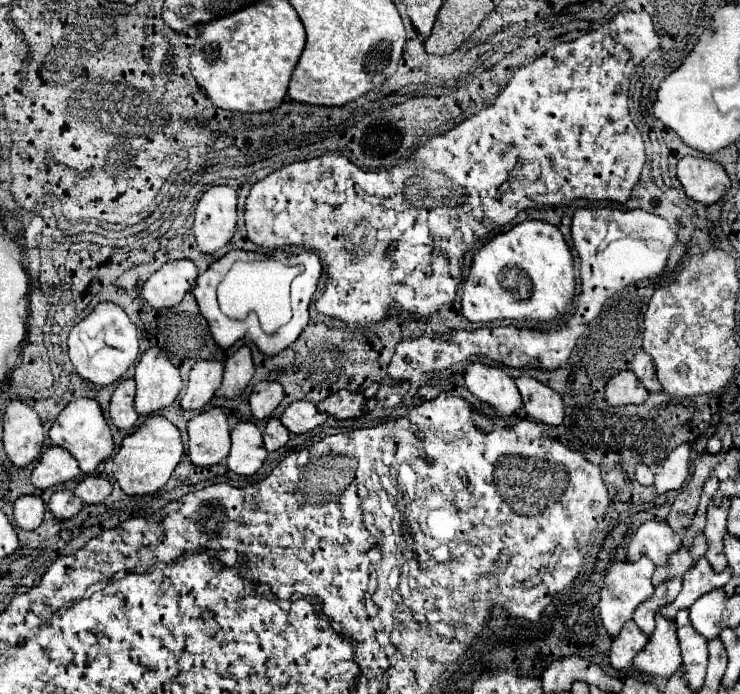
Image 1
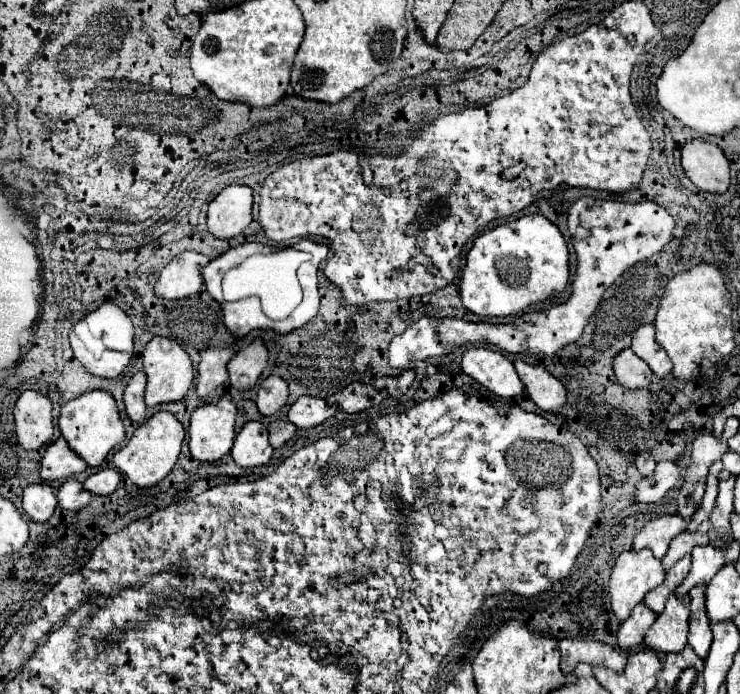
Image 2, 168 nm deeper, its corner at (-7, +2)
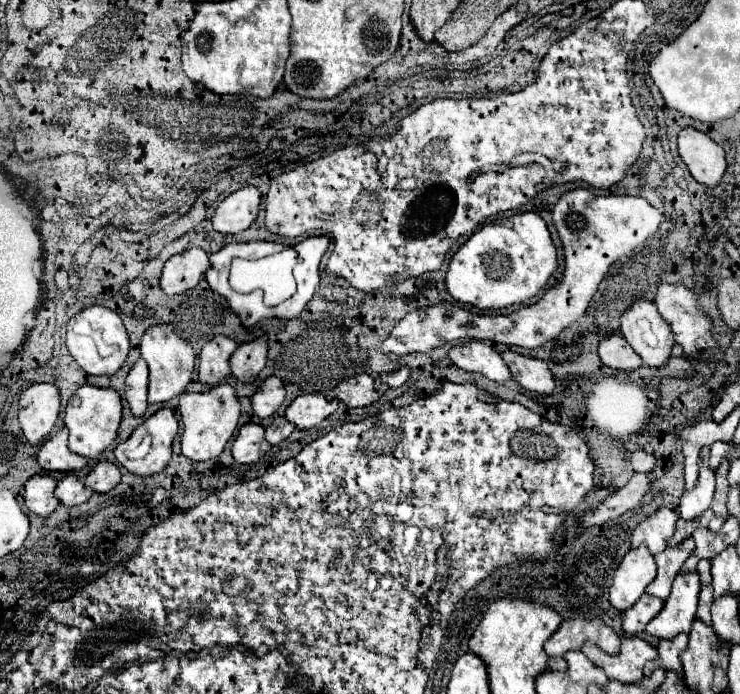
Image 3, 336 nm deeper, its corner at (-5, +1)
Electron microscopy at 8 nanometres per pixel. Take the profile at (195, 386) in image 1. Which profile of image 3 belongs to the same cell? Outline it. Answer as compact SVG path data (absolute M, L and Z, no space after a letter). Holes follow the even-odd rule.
M217 336L209 340L199 356L199 382L205 386L217 386L227 376L231 376L229 358L235 350L237 342L227 336Z

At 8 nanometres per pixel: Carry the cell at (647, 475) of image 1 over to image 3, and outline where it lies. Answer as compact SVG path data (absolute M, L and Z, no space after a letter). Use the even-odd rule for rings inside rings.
M639 450L639 452L633 452L631 464L633 464L635 472L651 472L655 468L655 456Z

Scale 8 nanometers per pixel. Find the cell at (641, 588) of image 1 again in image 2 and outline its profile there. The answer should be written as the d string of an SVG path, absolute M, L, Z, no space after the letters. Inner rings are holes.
M631 549L621 553L615 561L609 581L611 609L617 619L625 621L631 615L633 607L643 601L645 593L659 587L663 579L663 565L651 555L651 549Z

